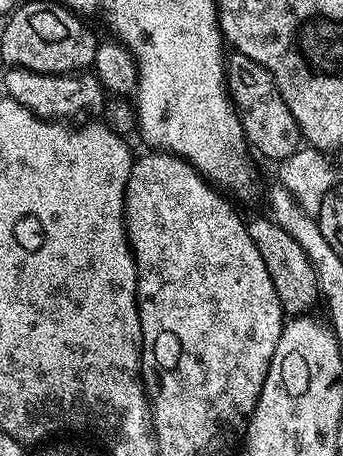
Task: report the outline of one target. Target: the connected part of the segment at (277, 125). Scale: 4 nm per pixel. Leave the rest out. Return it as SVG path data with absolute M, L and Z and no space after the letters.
M232 51L226 57L227 91L230 92L239 120L243 123L243 132L247 143L256 153L260 152L267 160L280 162L289 159L304 143L303 135L299 133L297 118L285 106L285 98L277 90L277 82L265 66L253 62L253 58L245 58L245 54Z

